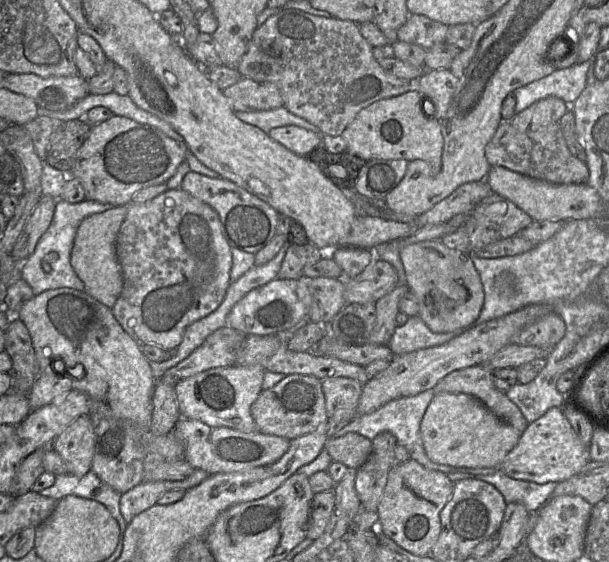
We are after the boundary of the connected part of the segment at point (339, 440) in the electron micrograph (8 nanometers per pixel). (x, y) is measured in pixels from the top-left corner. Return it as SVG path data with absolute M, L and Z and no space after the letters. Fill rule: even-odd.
M356 432L328 437L324 448L333 461L355 469L361 466L373 450L371 440Z

